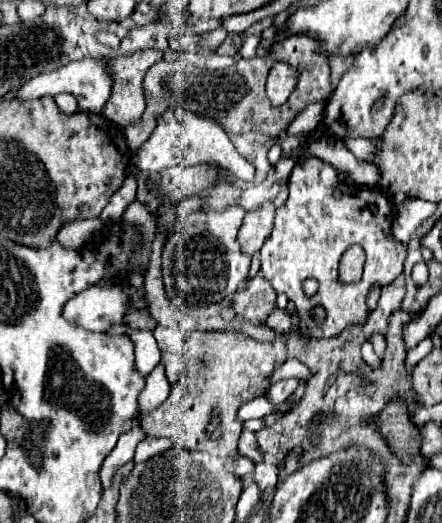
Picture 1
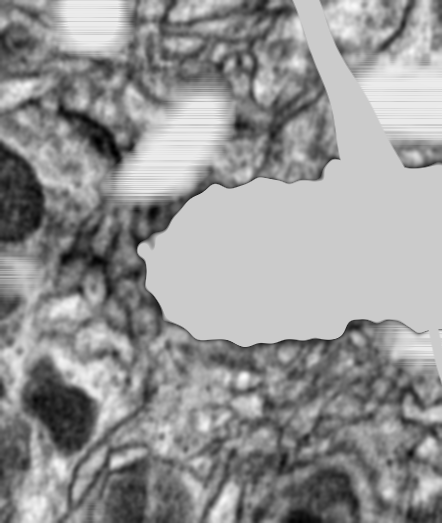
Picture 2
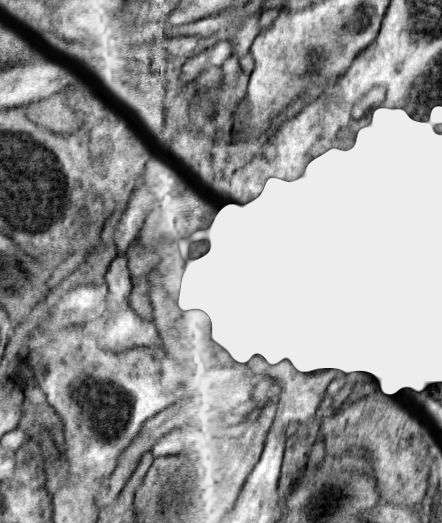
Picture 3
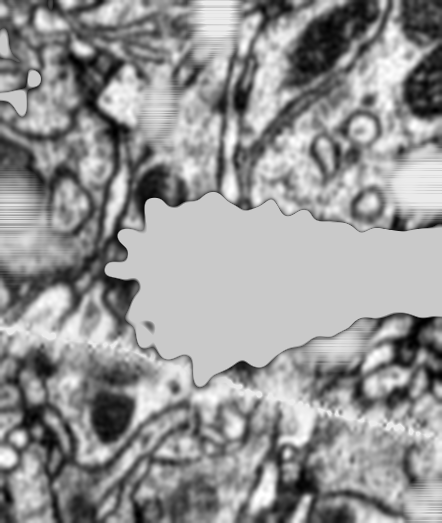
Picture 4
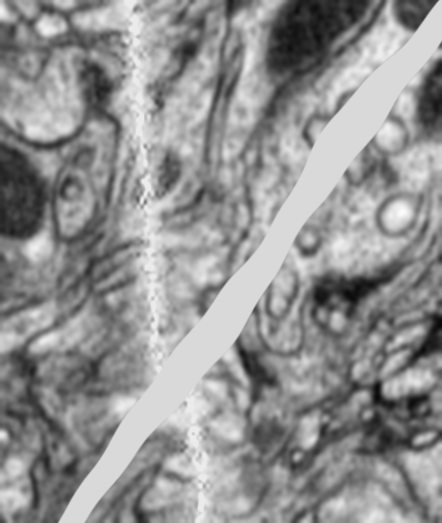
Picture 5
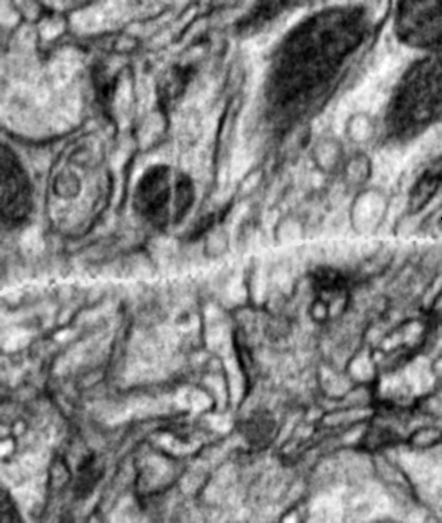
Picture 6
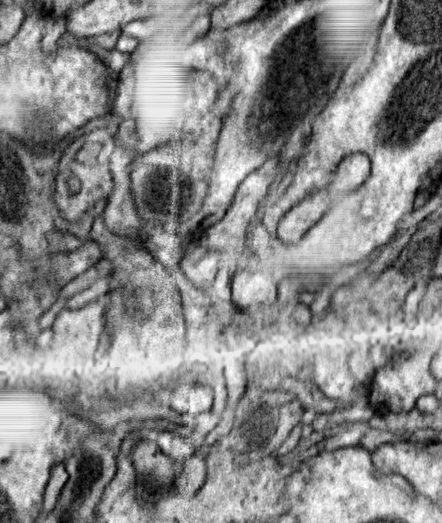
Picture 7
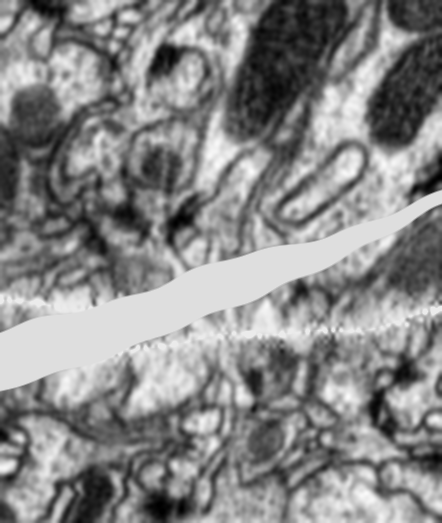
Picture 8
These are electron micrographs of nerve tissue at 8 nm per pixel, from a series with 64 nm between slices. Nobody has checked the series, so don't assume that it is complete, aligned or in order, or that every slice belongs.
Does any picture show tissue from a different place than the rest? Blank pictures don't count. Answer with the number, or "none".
none

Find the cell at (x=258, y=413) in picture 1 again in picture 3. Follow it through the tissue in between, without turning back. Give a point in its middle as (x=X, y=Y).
(x=232, y=388)

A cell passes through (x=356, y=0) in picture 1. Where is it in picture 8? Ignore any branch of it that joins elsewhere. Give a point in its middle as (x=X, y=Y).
(x=257, y=59)

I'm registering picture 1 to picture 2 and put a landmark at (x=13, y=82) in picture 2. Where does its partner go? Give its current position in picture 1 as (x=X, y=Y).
(x=32, y=76)

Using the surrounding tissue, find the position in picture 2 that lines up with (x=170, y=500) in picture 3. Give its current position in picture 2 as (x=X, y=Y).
(x=125, y=514)

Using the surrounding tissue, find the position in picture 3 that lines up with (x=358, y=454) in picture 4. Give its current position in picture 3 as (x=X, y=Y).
(x=363, y=429)

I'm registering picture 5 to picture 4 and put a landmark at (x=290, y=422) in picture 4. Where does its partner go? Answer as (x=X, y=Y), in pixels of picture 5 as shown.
(x=297, y=429)

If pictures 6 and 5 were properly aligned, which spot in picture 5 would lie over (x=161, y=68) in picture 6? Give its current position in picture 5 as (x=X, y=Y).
(x=157, y=53)

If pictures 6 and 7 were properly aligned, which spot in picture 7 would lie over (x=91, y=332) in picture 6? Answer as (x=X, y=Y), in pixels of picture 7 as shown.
(x=74, y=335)

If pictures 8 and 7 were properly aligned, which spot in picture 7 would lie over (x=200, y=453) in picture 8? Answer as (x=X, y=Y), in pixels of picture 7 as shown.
(x=192, y=431)

